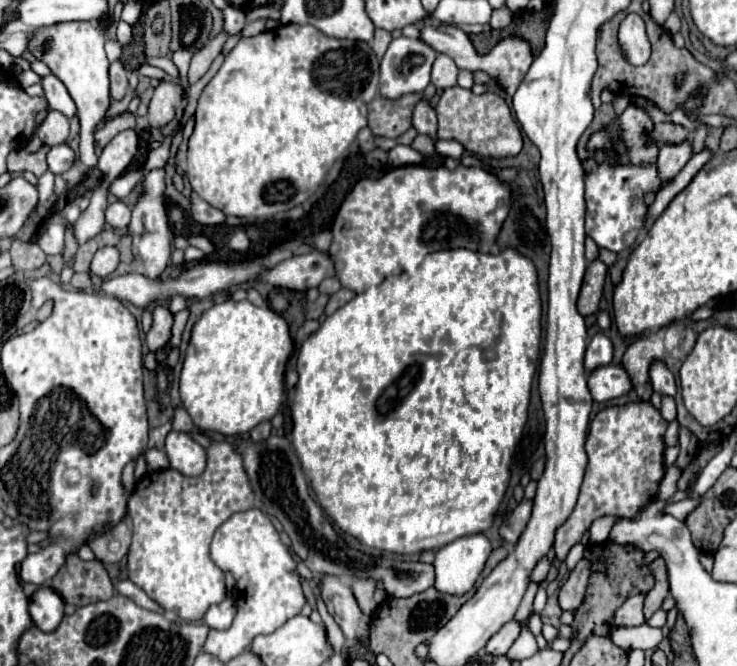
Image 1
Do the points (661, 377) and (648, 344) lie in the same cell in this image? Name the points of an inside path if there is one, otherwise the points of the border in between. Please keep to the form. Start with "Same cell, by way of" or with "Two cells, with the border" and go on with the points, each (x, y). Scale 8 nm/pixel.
Two cells, with the border (654, 391), (653, 384), (651, 383), (650, 378), (652, 366), (656, 362), (662, 362), (662, 364), (667, 364)

